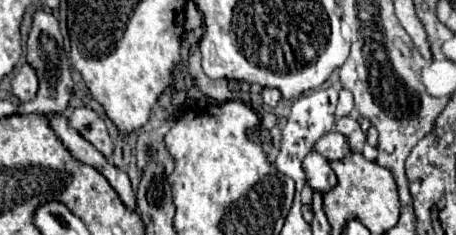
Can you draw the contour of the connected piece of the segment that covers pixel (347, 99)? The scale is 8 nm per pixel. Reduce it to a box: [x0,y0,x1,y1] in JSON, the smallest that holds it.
[336,89,354,117]

